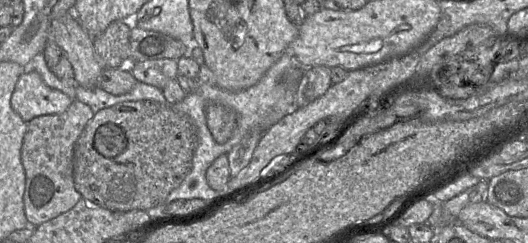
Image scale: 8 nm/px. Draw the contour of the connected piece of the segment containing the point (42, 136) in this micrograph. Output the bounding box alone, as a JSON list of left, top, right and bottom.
[21,100,94,227]

